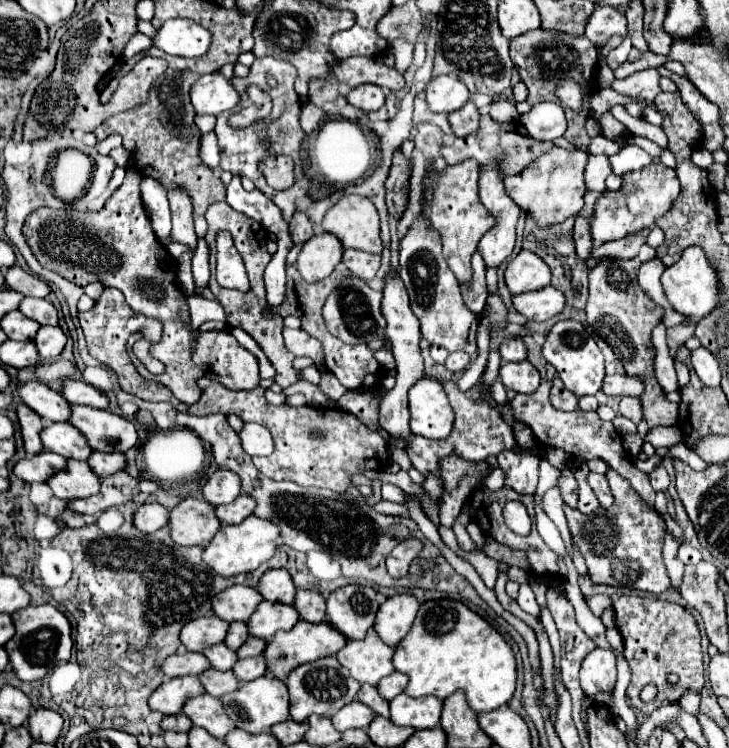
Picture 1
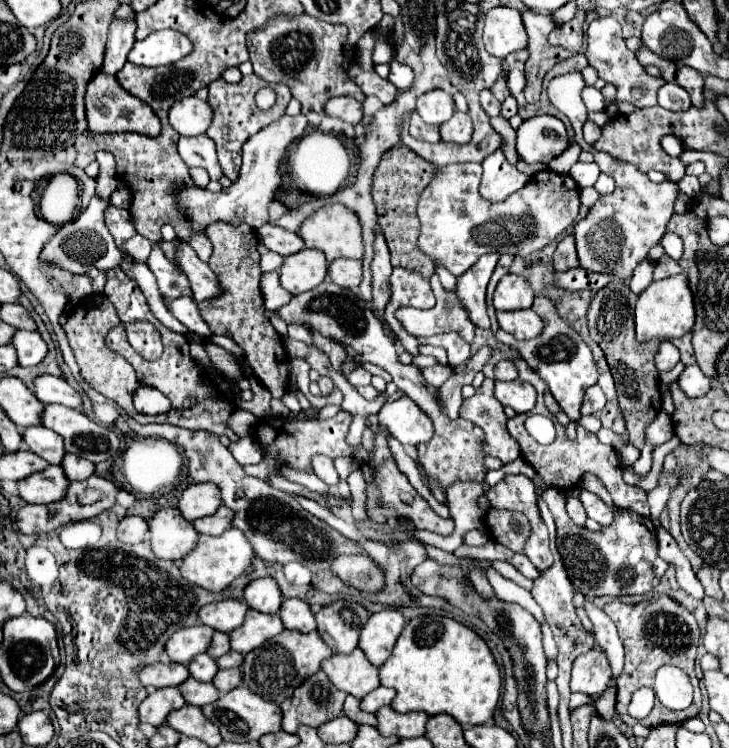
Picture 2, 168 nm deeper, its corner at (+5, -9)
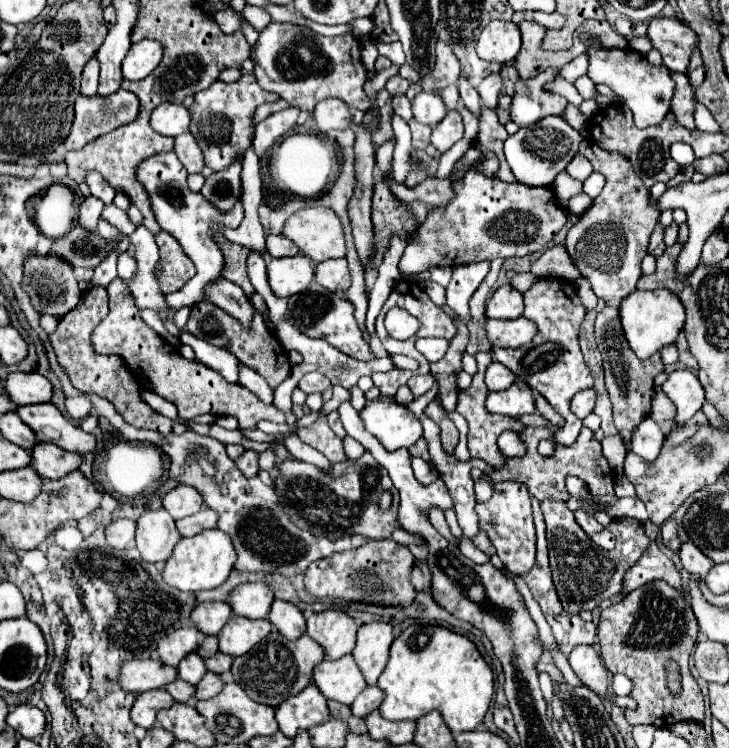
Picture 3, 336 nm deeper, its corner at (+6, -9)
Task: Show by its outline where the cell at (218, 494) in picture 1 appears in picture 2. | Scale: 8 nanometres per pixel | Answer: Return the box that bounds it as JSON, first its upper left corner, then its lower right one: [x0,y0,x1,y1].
[177,484,221,522]

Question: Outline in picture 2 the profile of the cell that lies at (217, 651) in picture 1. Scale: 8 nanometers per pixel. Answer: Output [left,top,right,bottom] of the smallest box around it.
[189,654,217,682]

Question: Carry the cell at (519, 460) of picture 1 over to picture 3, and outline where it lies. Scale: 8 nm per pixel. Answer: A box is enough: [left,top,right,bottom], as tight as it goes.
[476,482,536,576]

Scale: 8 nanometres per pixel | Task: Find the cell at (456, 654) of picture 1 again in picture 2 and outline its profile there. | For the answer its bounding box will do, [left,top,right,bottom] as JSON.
[379,614,501,728]

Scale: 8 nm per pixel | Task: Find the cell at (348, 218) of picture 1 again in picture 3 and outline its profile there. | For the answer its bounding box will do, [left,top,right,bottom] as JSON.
[282,206,344,264]

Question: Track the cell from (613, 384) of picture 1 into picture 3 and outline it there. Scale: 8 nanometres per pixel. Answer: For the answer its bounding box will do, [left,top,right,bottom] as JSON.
[572,388,596,418]

